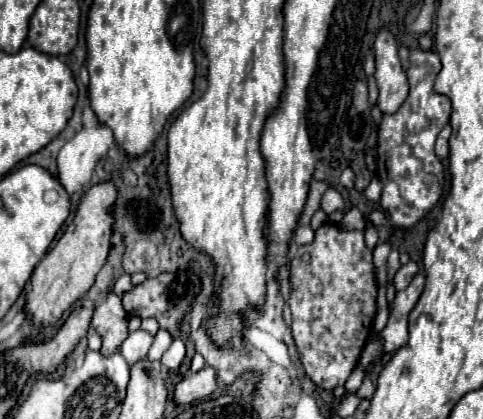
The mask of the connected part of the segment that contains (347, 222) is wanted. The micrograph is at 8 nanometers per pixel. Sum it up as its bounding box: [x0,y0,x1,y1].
[340,209,368,231]

